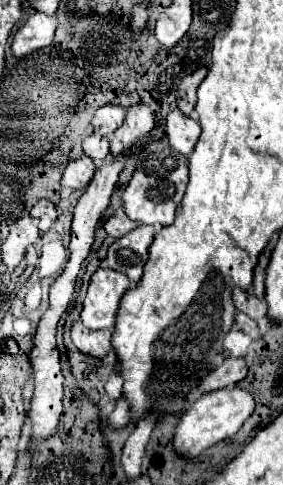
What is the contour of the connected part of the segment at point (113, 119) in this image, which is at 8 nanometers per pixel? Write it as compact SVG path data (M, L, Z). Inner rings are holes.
M105 105L105 107L99 107L97 113L93 115L93 125L103 135L113 135L125 123L125 113L127 113L127 109L121 107L121 105Z

